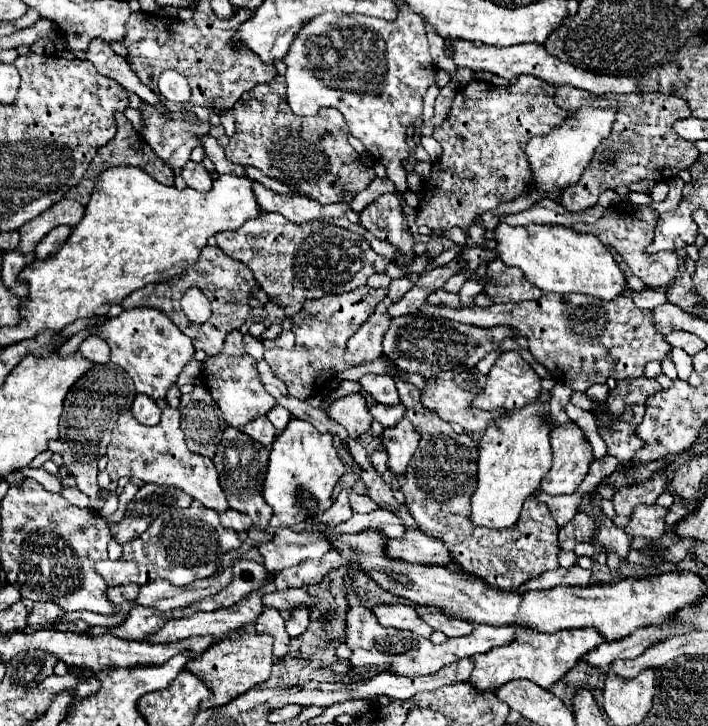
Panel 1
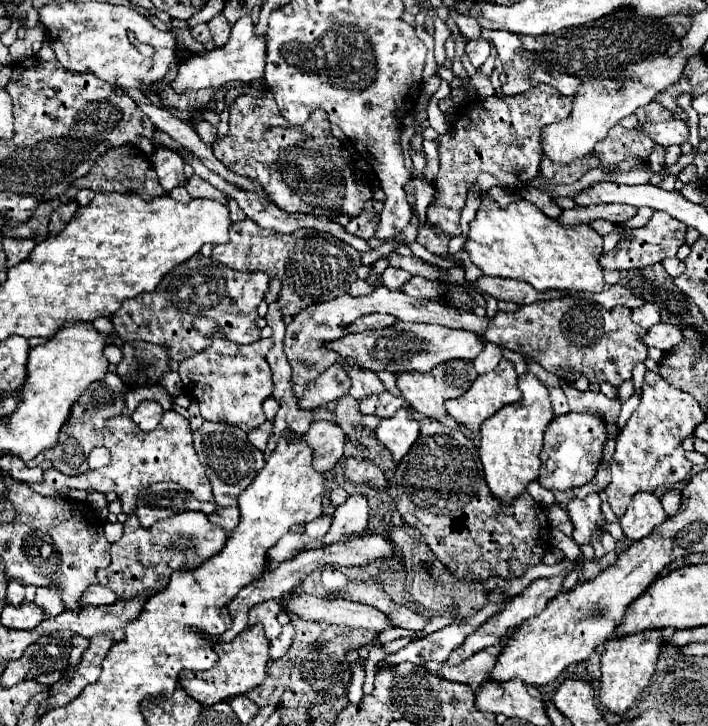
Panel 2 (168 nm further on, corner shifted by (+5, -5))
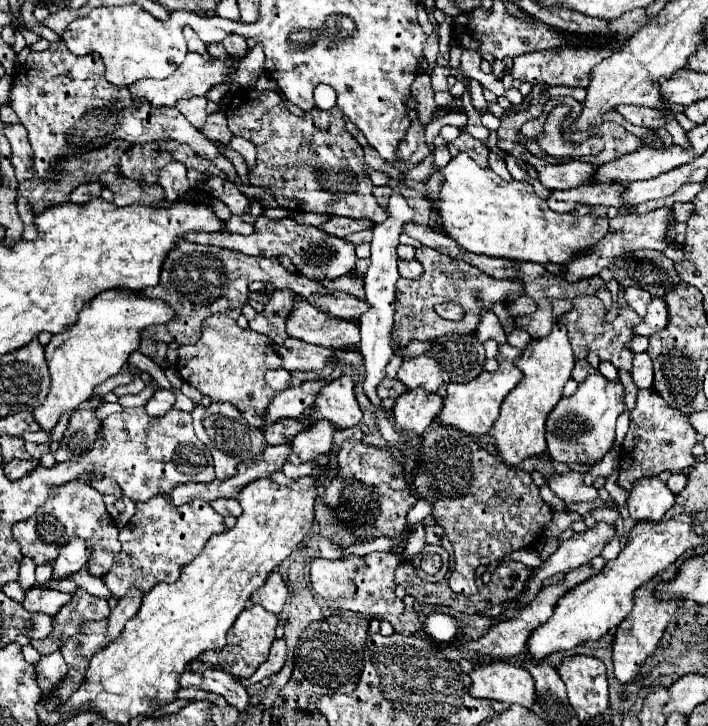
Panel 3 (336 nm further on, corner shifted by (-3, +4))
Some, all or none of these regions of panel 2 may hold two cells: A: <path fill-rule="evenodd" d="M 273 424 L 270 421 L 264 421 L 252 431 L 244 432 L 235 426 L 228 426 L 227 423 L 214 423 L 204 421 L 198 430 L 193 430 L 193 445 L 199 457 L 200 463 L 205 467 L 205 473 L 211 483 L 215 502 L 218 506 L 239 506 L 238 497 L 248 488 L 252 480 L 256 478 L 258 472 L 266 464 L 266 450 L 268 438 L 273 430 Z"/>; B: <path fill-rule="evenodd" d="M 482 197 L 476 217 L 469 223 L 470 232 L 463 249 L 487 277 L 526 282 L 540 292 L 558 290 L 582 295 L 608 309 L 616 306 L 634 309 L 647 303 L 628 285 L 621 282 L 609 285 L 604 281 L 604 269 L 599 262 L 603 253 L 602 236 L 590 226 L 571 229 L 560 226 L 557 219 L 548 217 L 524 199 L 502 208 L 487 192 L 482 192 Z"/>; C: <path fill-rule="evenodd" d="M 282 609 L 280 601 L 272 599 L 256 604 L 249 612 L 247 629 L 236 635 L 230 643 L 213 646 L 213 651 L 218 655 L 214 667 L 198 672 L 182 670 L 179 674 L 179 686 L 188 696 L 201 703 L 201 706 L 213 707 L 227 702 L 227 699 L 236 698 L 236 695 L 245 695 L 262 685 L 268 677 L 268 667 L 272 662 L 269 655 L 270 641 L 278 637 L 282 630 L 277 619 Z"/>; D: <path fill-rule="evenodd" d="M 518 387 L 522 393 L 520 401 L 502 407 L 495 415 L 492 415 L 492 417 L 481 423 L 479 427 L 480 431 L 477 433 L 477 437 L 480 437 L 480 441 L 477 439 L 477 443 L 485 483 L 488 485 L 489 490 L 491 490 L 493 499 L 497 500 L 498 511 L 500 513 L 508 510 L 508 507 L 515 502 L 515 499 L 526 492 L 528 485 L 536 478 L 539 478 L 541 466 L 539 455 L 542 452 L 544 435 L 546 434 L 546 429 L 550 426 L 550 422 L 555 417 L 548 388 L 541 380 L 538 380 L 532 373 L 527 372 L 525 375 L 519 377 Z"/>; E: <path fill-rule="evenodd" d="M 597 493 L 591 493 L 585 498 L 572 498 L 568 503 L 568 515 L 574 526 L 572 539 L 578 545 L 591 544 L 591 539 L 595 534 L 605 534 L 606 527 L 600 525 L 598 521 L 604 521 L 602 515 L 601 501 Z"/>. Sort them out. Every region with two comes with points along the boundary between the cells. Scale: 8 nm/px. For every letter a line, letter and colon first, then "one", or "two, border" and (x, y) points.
A: two, border (247, 432), (248, 440), (263, 452)
B: two, border (607, 284), (599, 292), (583, 292), (581, 294)
C: two, border (249, 626), (258, 623), (269, 641)
D: one
E: one

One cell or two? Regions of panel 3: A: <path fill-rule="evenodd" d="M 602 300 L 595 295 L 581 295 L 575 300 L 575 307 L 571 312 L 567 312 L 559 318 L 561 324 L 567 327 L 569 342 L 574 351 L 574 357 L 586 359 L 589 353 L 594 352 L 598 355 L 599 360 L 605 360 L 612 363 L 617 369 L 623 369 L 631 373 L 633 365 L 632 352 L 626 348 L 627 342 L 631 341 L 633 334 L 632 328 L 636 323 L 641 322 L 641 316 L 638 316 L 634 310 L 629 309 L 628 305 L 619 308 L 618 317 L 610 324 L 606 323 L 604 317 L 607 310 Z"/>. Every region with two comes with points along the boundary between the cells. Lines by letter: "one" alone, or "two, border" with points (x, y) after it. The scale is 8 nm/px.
A: one

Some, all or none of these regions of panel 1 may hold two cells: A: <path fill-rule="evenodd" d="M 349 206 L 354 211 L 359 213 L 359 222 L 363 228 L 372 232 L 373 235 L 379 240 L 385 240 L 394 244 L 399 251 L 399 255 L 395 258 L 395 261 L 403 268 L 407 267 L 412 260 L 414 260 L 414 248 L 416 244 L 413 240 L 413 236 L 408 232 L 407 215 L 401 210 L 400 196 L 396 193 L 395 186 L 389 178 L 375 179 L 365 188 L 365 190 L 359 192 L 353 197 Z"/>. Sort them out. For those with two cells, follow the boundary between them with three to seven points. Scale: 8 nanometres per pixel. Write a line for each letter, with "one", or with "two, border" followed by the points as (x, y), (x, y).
A: two, border (395, 193), (385, 192), (377, 196), (359, 213)

